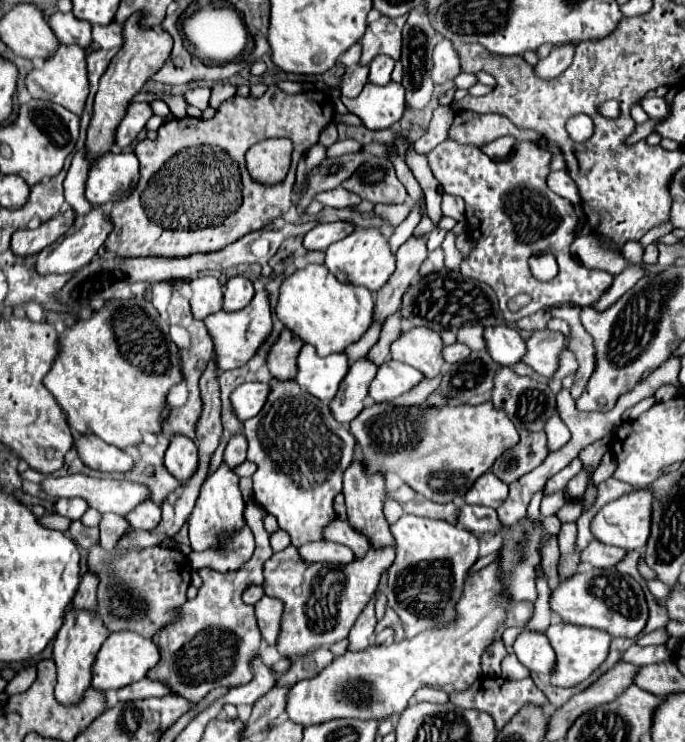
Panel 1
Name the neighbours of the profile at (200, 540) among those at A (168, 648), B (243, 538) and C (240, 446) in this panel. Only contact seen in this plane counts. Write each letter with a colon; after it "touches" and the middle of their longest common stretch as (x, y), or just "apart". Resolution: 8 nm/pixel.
A: touches (244, 514)
B: touches (221, 545)
C: touches (227, 465)

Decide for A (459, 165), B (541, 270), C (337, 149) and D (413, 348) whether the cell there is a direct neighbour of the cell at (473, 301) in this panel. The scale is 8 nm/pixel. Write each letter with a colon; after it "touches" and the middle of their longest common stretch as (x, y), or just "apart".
A: touches (489, 288)
B: apart
C: apart
D: touches (425, 326)

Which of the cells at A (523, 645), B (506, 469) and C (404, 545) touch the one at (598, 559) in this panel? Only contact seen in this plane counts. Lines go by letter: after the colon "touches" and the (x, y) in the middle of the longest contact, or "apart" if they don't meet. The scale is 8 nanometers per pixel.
A: apart
B: apart
C: apart

